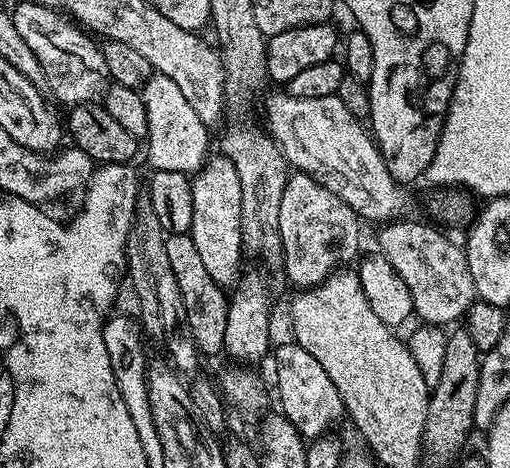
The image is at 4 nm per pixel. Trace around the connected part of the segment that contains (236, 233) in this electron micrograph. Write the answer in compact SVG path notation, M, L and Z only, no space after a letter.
M223 153L216 154L210 154L200 171L192 176L193 216L189 234L193 236L195 249L199 249L199 258L203 260L207 273L211 273L213 280L223 289L229 289L236 284L239 272L242 270L241 202L243 192L239 186L239 173L235 173L235 165Z

